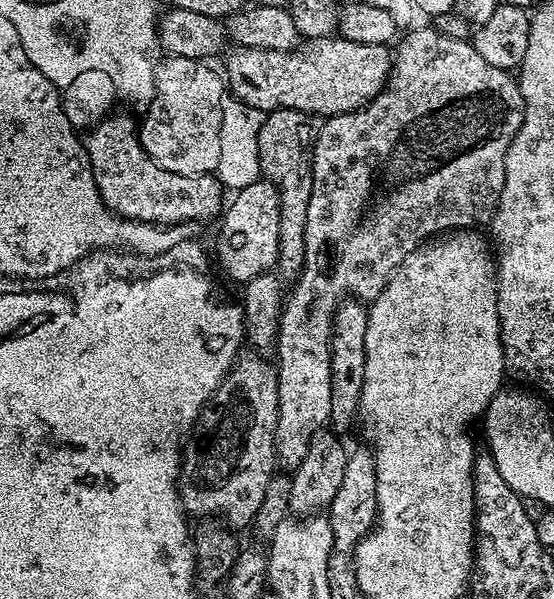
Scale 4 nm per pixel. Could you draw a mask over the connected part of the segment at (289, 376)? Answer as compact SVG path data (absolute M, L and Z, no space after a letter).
M429 25L417 31L407 32L395 44L392 69L384 90L380 91L365 107L350 113L327 116L319 124L316 132L316 146L312 148L312 192L310 209L306 209L306 249L304 264L300 274L295 276L296 283L287 292L280 313L280 333L276 340L274 355L280 358L276 380L278 381L278 425L276 426L276 457L279 466L294 469L302 465L306 449L310 449L310 437L317 429L329 422L330 413L330 353L332 352L332 318L336 306L345 297L355 297L361 301L371 301L382 293L388 278L406 261L406 257L420 244L429 242L433 237L449 229L476 229L484 223L491 224L492 215L502 193L504 184L504 158L513 137L524 120L524 98L520 93L520 84L509 72L490 65L478 54L478 49L468 39L455 39L438 33Z

